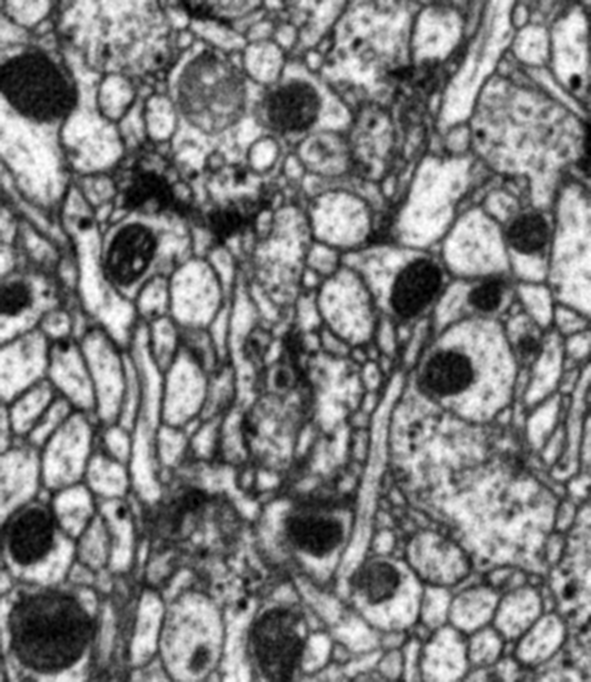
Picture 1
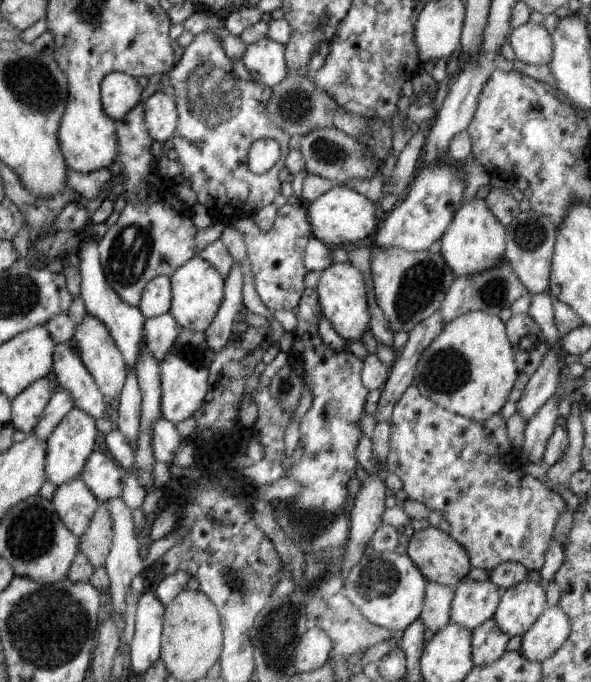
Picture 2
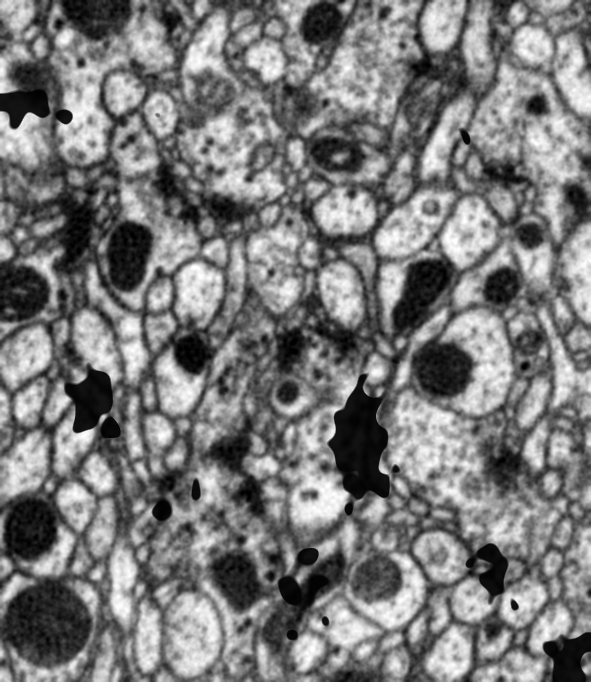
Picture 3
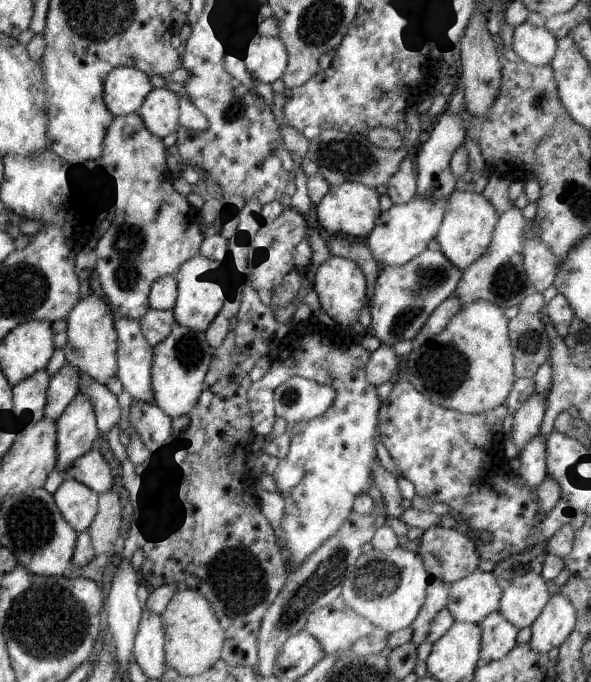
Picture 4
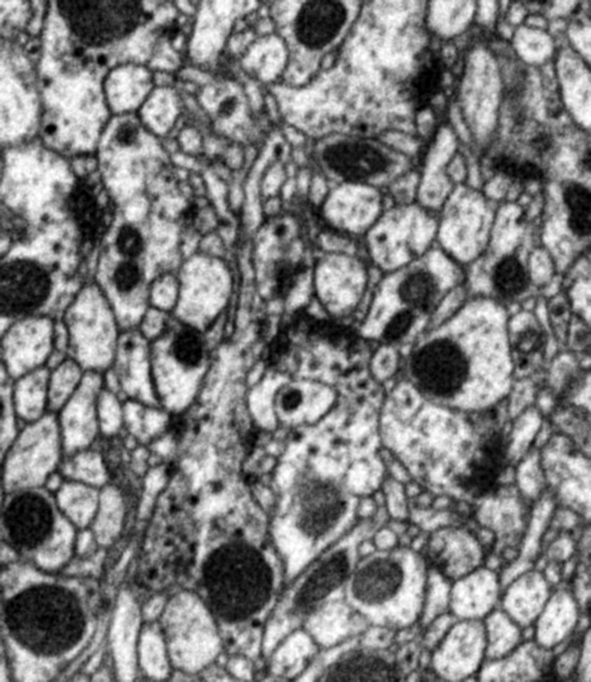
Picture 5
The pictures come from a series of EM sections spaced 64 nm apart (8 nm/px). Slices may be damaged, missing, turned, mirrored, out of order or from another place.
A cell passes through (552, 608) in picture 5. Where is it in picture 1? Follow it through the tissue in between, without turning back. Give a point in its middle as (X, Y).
(539, 643)

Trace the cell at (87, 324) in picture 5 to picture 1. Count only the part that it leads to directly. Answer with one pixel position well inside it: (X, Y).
(102, 360)

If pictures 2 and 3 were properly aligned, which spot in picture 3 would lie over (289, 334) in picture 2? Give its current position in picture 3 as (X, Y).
(289, 334)

